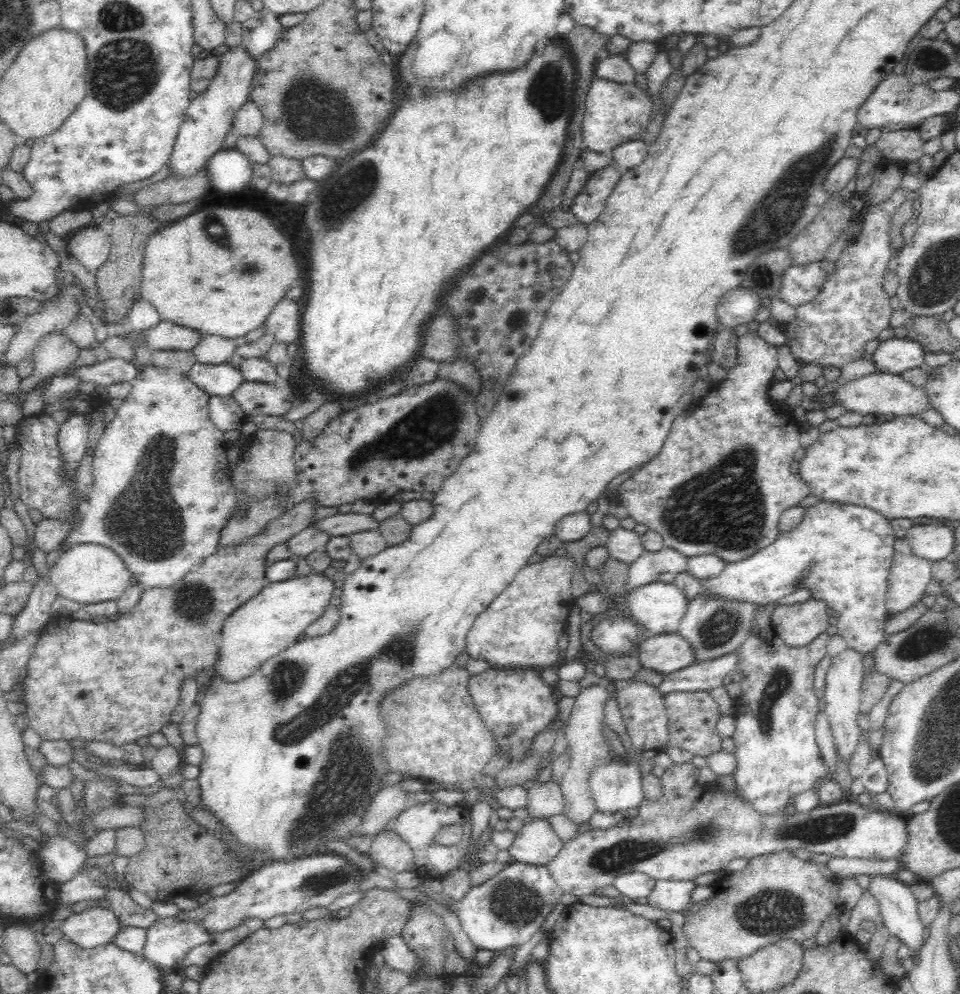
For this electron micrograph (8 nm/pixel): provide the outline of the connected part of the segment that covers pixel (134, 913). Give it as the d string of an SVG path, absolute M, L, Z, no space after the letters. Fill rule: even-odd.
M122 888L106 890L105 899L110 903L110 909L119 918L120 926L148 928L160 917L152 909L142 909L134 902L131 894Z

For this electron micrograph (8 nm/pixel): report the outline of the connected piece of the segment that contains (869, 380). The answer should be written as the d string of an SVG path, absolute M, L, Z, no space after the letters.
M877 370L869 375L844 383L833 393L835 393L835 400L841 402L847 411L856 412L860 415L919 416L930 407L928 395L926 395L923 387L917 387L906 382L899 374L888 374Z

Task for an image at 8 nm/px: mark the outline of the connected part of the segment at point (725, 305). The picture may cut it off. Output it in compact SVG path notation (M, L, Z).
M737 287L723 294L718 303L716 314L721 326L735 327L754 319L761 307L761 296L753 290Z

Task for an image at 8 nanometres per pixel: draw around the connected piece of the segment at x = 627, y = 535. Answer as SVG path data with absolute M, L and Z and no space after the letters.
M623 527L615 528L609 532L605 547L612 558L625 562L627 565L634 562L645 551L641 536L634 529L628 530Z

